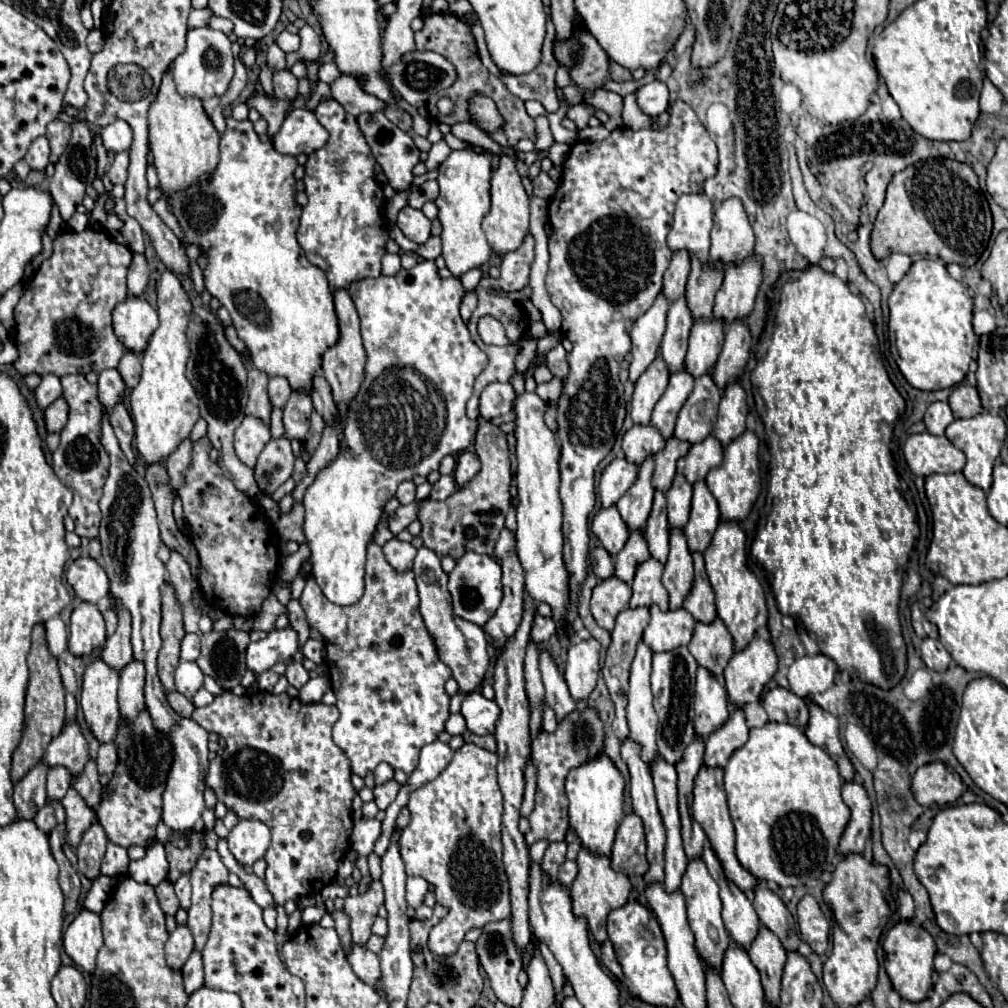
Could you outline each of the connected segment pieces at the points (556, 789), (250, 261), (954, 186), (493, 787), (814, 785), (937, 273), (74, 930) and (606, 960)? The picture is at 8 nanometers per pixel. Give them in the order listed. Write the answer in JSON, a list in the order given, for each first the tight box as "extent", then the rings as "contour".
[{"extent":[530,708,604,842],"contour":[[[586,708],[582,714],[572,712],[566,720],[558,724],[554,734],[540,732],[538,738],[531,743],[531,758],[538,766],[538,788],[536,788],[536,806],[530,814],[530,828],[536,840],[548,838],[550,842],[564,840],[568,830],[568,798],[564,792],[564,780],[570,768],[580,766],[582,762],[590,760],[592,756],[604,750],[604,726],[596,710]]]},{"extent":[166,116,338,390],"contour":[[[228,116],[226,130],[220,136],[220,162],[210,178],[184,188],[184,192],[172,192],[166,198],[170,212],[178,218],[184,232],[180,240],[182,248],[196,244],[200,252],[206,254],[206,290],[230,312],[238,338],[250,348],[254,366],[268,376],[288,378],[292,390],[312,384],[314,374],[320,370],[322,354],[338,340],[338,318],[328,280],[320,268],[308,262],[296,240],[300,220],[296,191],[304,190],[304,182],[298,180],[296,183],[294,178],[296,166],[296,156],[284,156],[276,152],[270,142],[262,142],[250,120],[238,122]]]},{"extent":[870,158,992,266],"contour":[[[928,158],[928,160],[920,160],[904,168],[902,172],[894,174],[894,178],[890,180],[888,190],[886,190],[886,202],[880,208],[876,222],[874,222],[870,246],[872,246],[872,254],[876,256],[876,260],[882,260],[890,256],[892,252],[904,252],[910,256],[912,254],[932,254],[932,256],[940,256],[946,264],[956,262],[960,266],[974,266],[988,246],[990,232],[992,232],[992,214],[980,190],[974,170],[968,164],[946,160],[946,158],[944,160],[934,158],[934,164],[930,166],[930,158]]]},{"extent":[400,744,510,956],"contour":[[[464,744],[460,750],[454,752],[454,758],[448,764],[448,768],[432,782],[414,790],[408,802],[410,822],[402,830],[400,838],[400,854],[406,864],[406,874],[424,878],[430,884],[436,902],[448,908],[448,914],[430,930],[428,950],[434,956],[456,954],[458,946],[462,944],[470,928],[482,928],[488,922],[510,918],[510,886],[502,864],[502,842],[500,842],[502,792],[496,782],[496,762],[498,762],[496,754],[476,744]]]},{"extent":[724,722,850,888],"contour":[[[766,722],[762,728],[752,728],[748,742],[732,754],[724,768],[724,790],[736,828],[736,856],[756,878],[772,880],[782,888],[802,886],[820,878],[836,858],[838,842],[850,816],[840,794],[842,776],[836,762],[820,746],[810,744],[798,726]]]},{"extent":[888,260,978,390],"contour":[[[914,260],[908,274],[894,286],[892,296],[888,298],[888,333],[890,352],[904,378],[918,390],[944,390],[960,384],[968,372],[972,360],[972,348],[978,342],[978,336],[972,330],[972,296],[968,288],[954,280],[942,260]]]},{"extent":[64,908,102,972],"contour":[[[86,908],[72,920],[68,930],[64,932],[64,950],[66,954],[86,972],[94,972],[96,954],[102,948],[102,930],[100,930],[100,914],[90,912]]]},{"extent":[600,940,624,980],"contour":[[[606,940],[604,944],[602,944],[602,956],[600,956],[600,960],[602,960],[602,964],[618,978],[618,980],[622,980],[624,978],[624,974],[622,974],[622,968],[620,968],[620,964],[618,964],[618,960],[616,960],[616,956],[614,956],[614,950],[612,950],[612,942],[610,940]]]}]

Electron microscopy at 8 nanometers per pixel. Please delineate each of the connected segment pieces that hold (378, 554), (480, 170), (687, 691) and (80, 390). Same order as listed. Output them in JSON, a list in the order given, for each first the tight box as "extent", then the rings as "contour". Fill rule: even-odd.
[{"extent":[300,542,452,778],"contour":[[[374,542],[368,544],[364,594],[356,604],[332,604],[318,588],[314,576],[308,576],[300,596],[300,606],[306,612],[310,628],[316,628],[326,644],[330,684],[338,698],[336,708],[340,710],[340,720],[334,724],[334,742],[348,756],[352,774],[358,774],[360,778],[366,778],[368,772],[374,772],[380,762],[386,762],[392,768],[402,768],[406,774],[410,774],[418,764],[422,746],[438,740],[438,734],[444,730],[444,724],[450,716],[450,696],[444,686],[452,672],[442,660],[438,660],[436,644],[424,628],[418,604],[420,598],[416,592],[414,572],[396,572],[386,562],[382,548]]]},{"extent":[436,148,492,278],"contour":[[[472,148],[454,150],[438,170],[440,196],[436,198],[436,206],[440,210],[438,220],[442,222],[442,256],[446,260],[452,276],[460,278],[472,268],[480,268],[492,256],[492,248],[486,242],[486,236],[480,228],[482,218],[490,208],[490,152],[476,154]]]},{"extent":[652,646,698,764],"contour":[[[686,646],[656,652],[652,658],[652,692],[654,692],[654,708],[660,718],[658,724],[658,752],[660,756],[676,764],[682,758],[684,748],[694,738],[694,682],[696,682],[698,664]]]},{"extent":[52,374,108,538],"contour":[[[70,374],[62,376],[64,386],[64,398],[70,406],[70,418],[68,424],[62,430],[60,446],[52,454],[52,468],[58,474],[58,478],[74,490],[74,502],[68,510],[68,514],[76,522],[76,534],[86,538],[96,538],[98,526],[100,526],[100,508],[98,500],[102,496],[102,486],[108,476],[108,454],[104,446],[98,440],[100,434],[100,418],[102,418],[102,406],[96,396],[96,384],[88,384],[88,380],[82,374]]]}]

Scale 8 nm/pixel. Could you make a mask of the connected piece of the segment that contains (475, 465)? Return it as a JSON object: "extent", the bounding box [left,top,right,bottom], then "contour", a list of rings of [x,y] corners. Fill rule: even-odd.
{"extent":[454,450,480,486],"contour":[[[466,450],[458,456],[458,464],[454,470],[454,480],[458,482],[458,486],[464,486],[468,480],[472,480],[480,470],[480,460],[474,452]]]}

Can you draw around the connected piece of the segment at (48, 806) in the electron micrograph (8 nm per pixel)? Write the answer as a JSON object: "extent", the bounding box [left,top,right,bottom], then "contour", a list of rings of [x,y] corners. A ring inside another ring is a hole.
{"extent":[34,800,64,832],"contour":[[[46,800],[46,804],[44,804],[44,808],[40,808],[40,812],[36,814],[36,818],[34,818],[34,822],[36,822],[36,826],[42,830],[42,832],[50,832],[58,822],[62,822],[64,820],[64,806],[62,806],[62,802],[60,800]]]}

